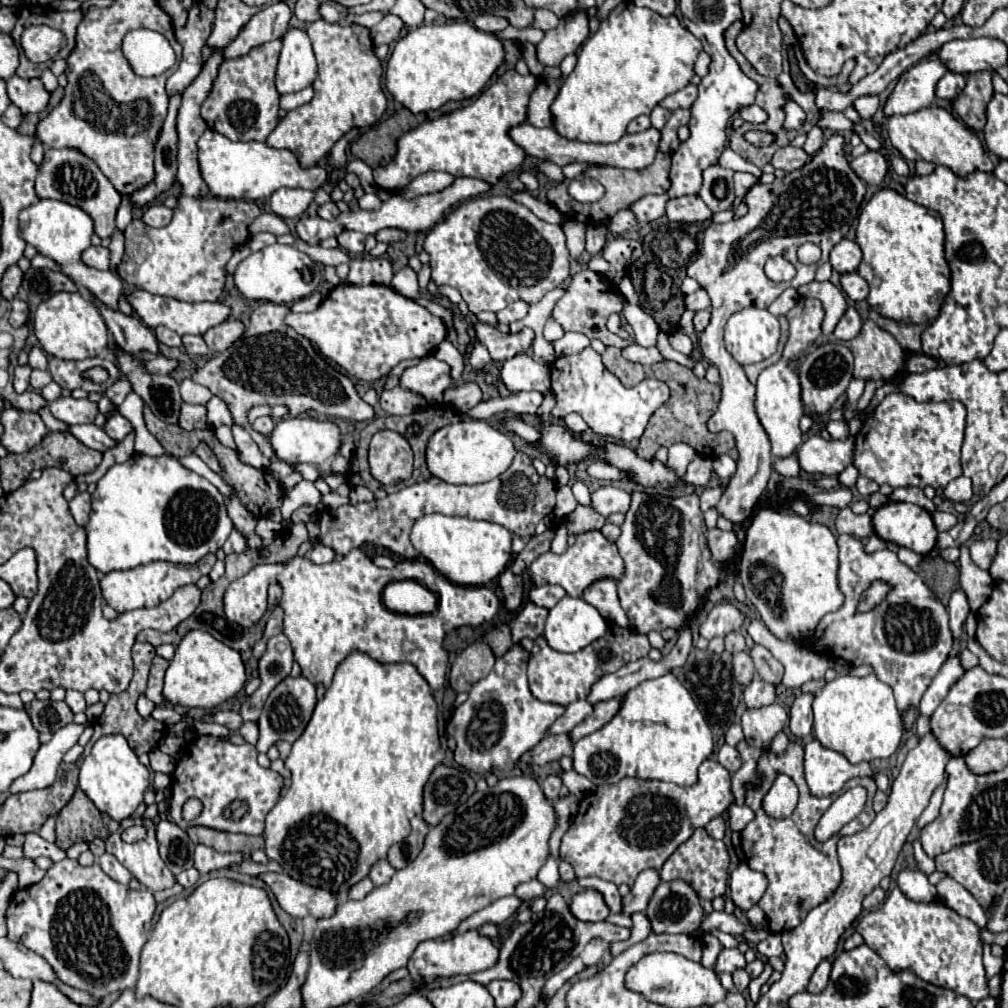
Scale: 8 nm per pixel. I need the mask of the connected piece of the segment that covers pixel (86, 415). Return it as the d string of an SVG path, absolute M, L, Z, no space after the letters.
M59 397L57 401L49 403L49 409L55 419L63 423L93 423L97 415L97 405L87 399L73 399L73 397Z

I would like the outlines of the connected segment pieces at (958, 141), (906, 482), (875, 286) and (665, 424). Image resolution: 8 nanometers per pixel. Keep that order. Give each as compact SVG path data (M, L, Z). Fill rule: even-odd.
M925 107L907 115L891 115L887 117L887 133L893 147L907 161L923 159L935 165L945 165L957 175L967 175L973 171L993 171L993 161L989 159L979 137L943 107Z
M889 393L881 405L867 415L855 437L855 459L859 475L875 483L899 487L941 489L961 475L961 445L965 437L965 405L961 401L917 403L903 393Z
M881 189L861 211L855 241L863 251L857 273L869 283L871 309L893 321L935 321L943 297L951 291L941 217L891 189Z
M669 359L653 363L645 371L649 371L649 375L655 377L655 379L665 381L671 389L671 397L649 419L649 425L647 425L647 429L645 429L645 433L639 441L639 447L637 447L637 453L641 457L653 459L653 455L659 447L671 447L673 443L683 441L683 443L691 445L701 457L715 459L715 457L725 453L725 455L731 455L735 461L739 459L739 453L737 453L737 447L735 447L735 437L731 433L727 433L727 431L709 433L707 431L707 419L715 413L715 409L719 405L719 397L721 397L721 387L719 385L697 379L689 367L683 367L683 365L679 365L675 361L669 361Z

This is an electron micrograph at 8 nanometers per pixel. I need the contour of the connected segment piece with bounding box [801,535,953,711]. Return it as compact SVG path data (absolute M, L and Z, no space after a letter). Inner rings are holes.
M839 535L837 545L839 545L839 589L845 595L845 603L835 613L827 613L819 621L811 637L803 639L801 643L819 655L827 653L829 659L843 659L845 663L855 665L855 667L863 663L871 665L873 673L893 689L897 707L901 711L907 707L917 707L921 701L921 695L925 693L931 679L939 671L941 663L953 649L947 609L935 597L935 593L923 583L923 579L913 569L909 569L905 563L901 563L897 555L891 553L889 549L867 553L863 541L851 535ZM879 579L887 581L887 585L891 585L891 591L887 593L885 601L879 603L875 609L869 609L867 613L859 613L859 597L863 595L863 589L869 589L871 581L879 581Z

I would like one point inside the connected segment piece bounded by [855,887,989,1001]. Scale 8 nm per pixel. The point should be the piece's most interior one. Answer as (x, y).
(941, 947)

